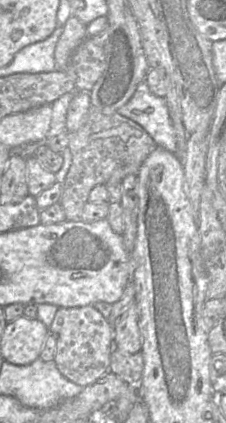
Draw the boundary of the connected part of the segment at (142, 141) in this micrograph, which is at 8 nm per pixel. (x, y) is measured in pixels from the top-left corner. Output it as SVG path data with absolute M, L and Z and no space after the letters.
M91 110L87 121L75 132L68 133L68 148L72 163L63 182L60 204L66 220L80 220L88 196L96 185L109 180L123 180L129 174L137 175L147 156L157 146L146 130L133 120L118 113L103 114Z

